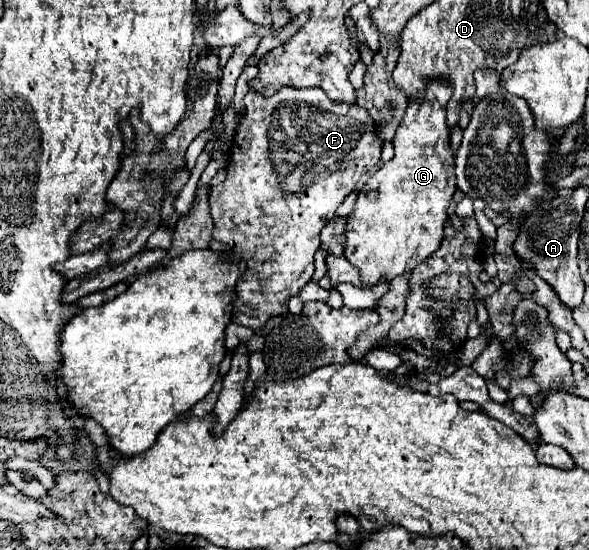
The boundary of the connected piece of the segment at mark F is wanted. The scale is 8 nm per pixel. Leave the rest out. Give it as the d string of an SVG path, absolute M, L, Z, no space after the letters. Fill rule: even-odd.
M283 87L277 95L265 99L255 91L249 91L245 95L245 115L239 119L237 131L235 131L235 143L231 145L231 155L229 155L229 163L227 163L227 179L223 183L219 183L217 187L211 187L209 191L209 211L211 211L211 219L213 219L213 237L221 243L227 243L233 251L233 259L235 261L245 261L247 269L245 273L239 277L237 285L235 285L235 295L237 299L233 301L233 321L239 325L245 325L249 329L255 331L255 335L263 335L263 327L271 317L279 317L279 315L287 315L287 301L293 295L299 295L301 287L307 285L313 277L315 265L313 265L313 255L319 249L321 241L321 229L335 217L335 209L343 203L343 199L355 189L355 185L361 181L361 177L365 173L369 173L381 159L381 147L383 141L375 131L375 121L369 117L367 109L359 107L359 105L351 105L351 103L341 103L341 101L333 101L329 99L323 89L293 89L293 87ZM293 129L301 129L301 135L295 135Z

